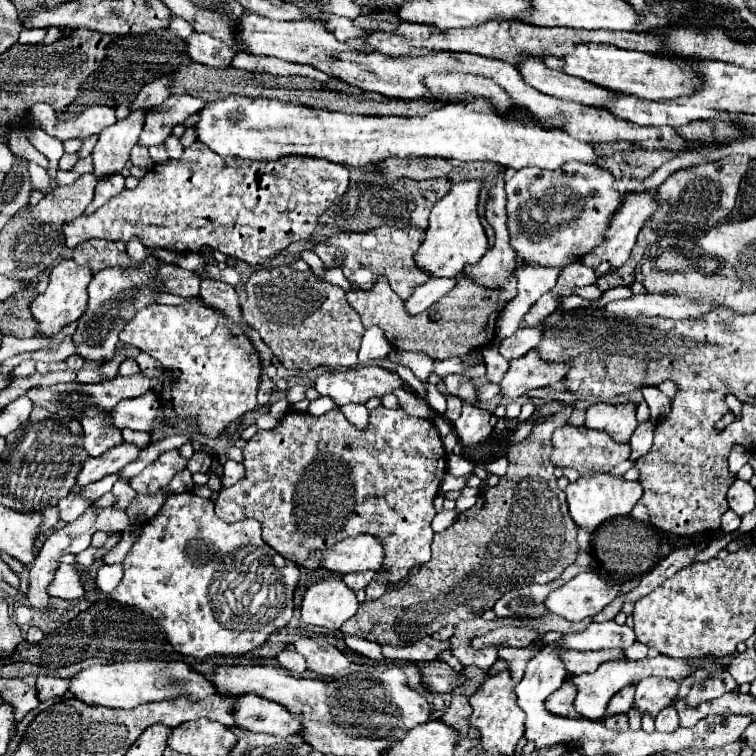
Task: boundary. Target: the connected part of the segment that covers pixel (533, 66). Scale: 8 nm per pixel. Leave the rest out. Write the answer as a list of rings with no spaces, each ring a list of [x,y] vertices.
[[[522,54],[524,60],[516,64],[520,70],[524,82],[536,90],[542,90],[542,94],[560,98],[560,100],[570,100],[578,104],[588,104],[588,106],[602,106],[606,98],[616,98],[620,96],[618,92],[602,90],[600,86],[590,86],[588,82],[582,82],[580,78],[568,76],[562,70],[550,70],[544,66],[544,62],[532,54]]]

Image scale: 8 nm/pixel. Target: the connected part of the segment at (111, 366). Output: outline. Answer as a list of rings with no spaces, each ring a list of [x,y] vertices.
[[[116,355],[111,361],[101,364],[99,367],[100,371],[104,376],[109,377],[108,379],[112,379],[112,377],[118,374],[119,366],[122,361],[123,355]]]

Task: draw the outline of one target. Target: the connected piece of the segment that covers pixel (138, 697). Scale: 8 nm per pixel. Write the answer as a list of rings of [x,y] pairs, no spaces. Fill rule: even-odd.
[[[140,660],[140,662],[114,662],[114,664],[94,664],[70,678],[68,692],[88,706],[108,706],[108,708],[134,708],[146,702],[158,702],[162,698],[174,696],[194,696],[208,698],[216,696],[214,686],[208,686],[206,678],[184,662],[160,662],[160,660]]]

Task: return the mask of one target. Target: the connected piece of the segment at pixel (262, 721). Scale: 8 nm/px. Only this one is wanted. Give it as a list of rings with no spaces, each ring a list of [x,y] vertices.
[[[246,694],[236,700],[238,710],[234,710],[234,718],[238,718],[238,726],[276,736],[292,736],[300,732],[298,718],[294,718],[284,706],[266,702],[266,698],[258,698],[256,694]]]

